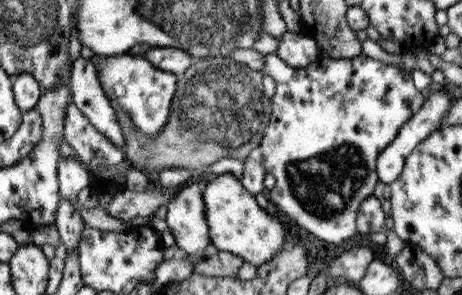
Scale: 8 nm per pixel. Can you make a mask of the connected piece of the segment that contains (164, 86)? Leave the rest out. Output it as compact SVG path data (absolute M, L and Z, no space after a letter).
M128 53L108 57L93 55L89 60L92 61L104 96L114 100L114 103L118 103L131 124L142 135L146 137L158 135L162 131L162 127L166 125L178 76L170 72L163 72L152 66L143 57L135 57Z

